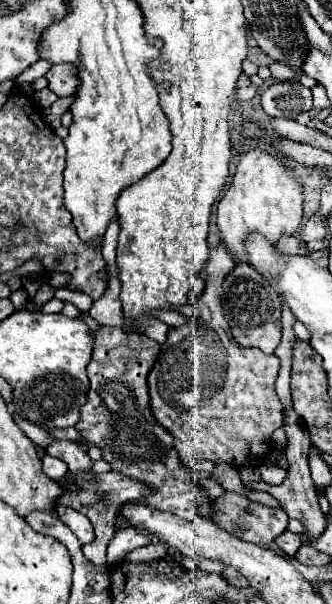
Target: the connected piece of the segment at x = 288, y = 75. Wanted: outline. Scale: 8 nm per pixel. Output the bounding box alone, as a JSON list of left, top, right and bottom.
[269,63,295,81]

